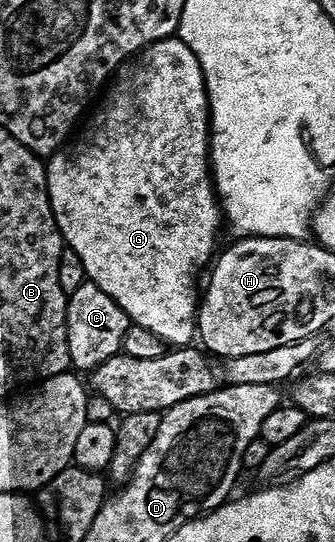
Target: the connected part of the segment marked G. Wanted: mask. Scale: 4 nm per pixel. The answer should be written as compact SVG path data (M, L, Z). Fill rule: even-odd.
M173 34L146 46L142 51L131 56L129 60L124 61L112 73L99 100L95 105L95 108L97 107L96 113L92 117L90 117L91 115L87 117L87 120L89 119L88 125L86 125L86 120L83 127L75 133L71 142L65 143L63 148L47 157L48 197L52 207L52 216L56 219L63 243L72 248L74 254L78 254L84 267L85 277L91 283L97 284L102 290L106 290L106 294L110 294L110 298L114 298L114 302L118 302L118 306L122 306L122 310L127 314L131 323L146 326L146 330L150 330L150 334L158 334L158 338L162 338L165 345L191 345L197 335L198 288L196 292L196 275L200 271L203 273L206 265L213 259L214 253L217 251L216 235L220 232L220 224L222 228L220 202L212 183L208 162L208 95L206 94L204 71L198 58L194 58L194 50L190 50L190 46L186 46L186 42L182 42L179 35Z

